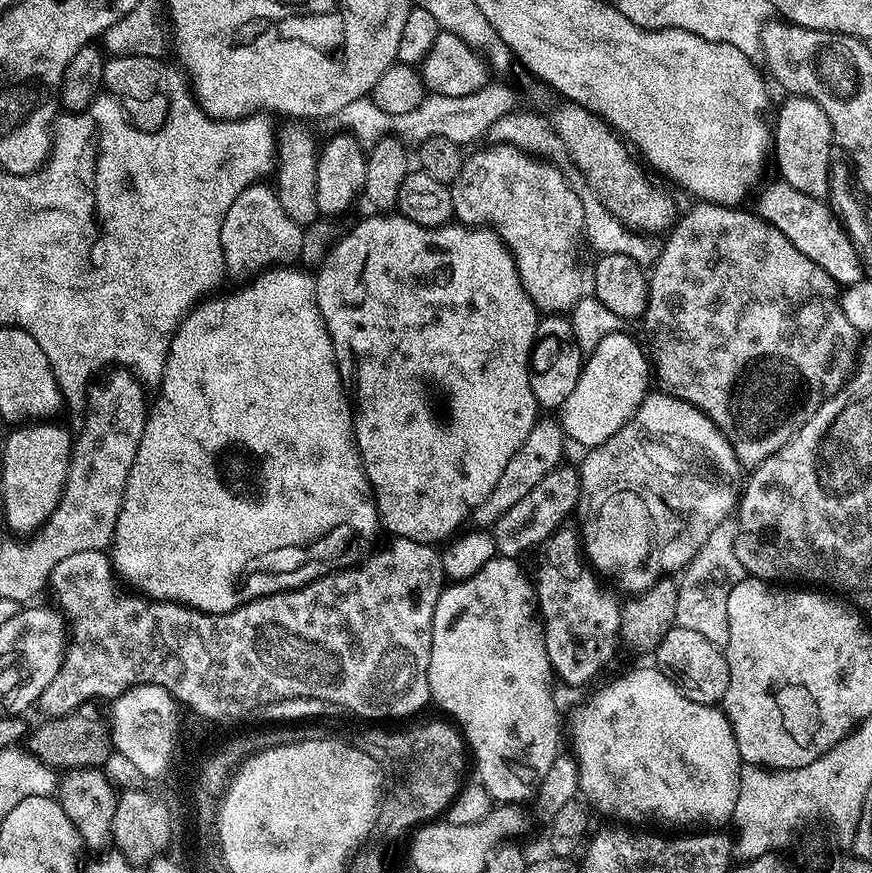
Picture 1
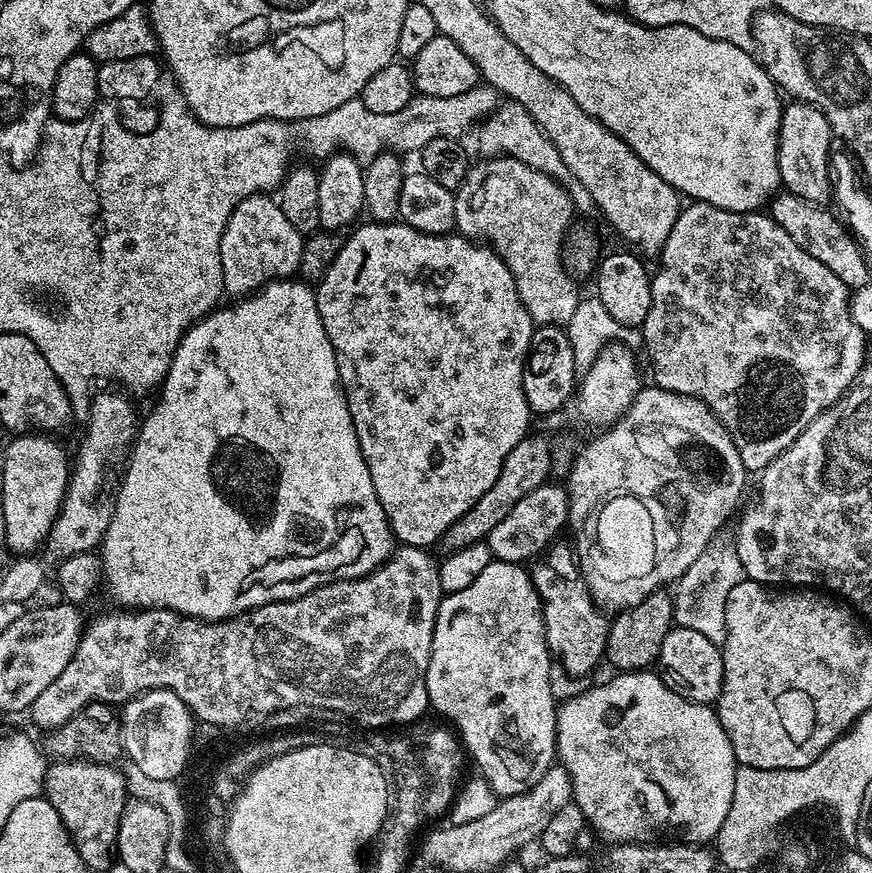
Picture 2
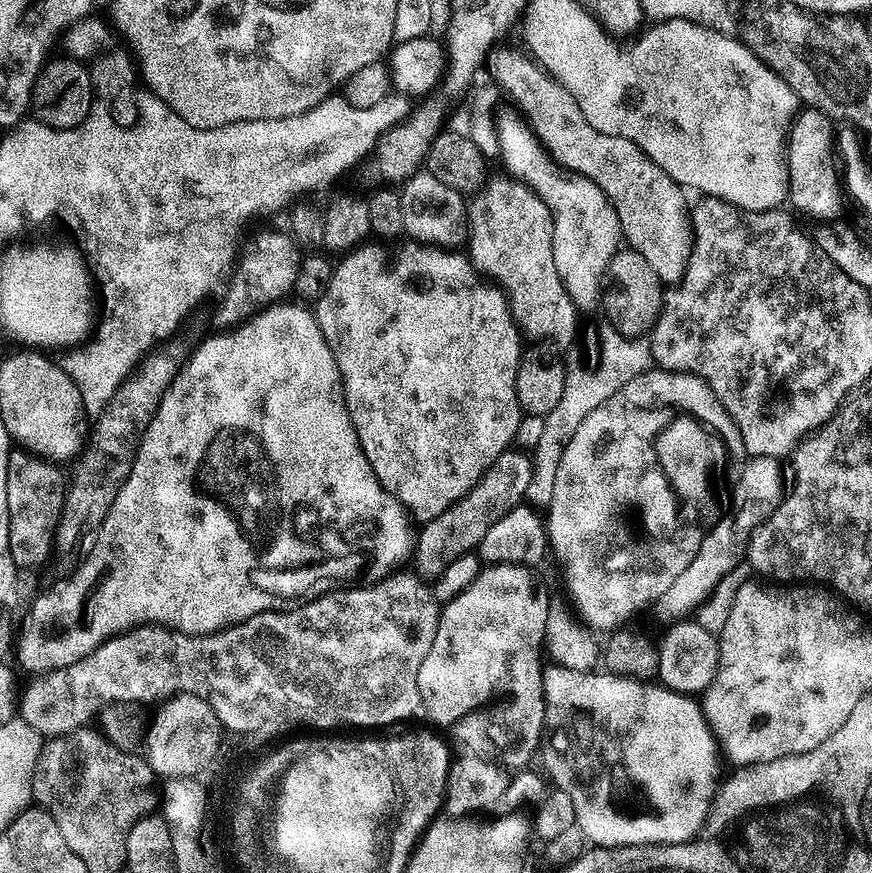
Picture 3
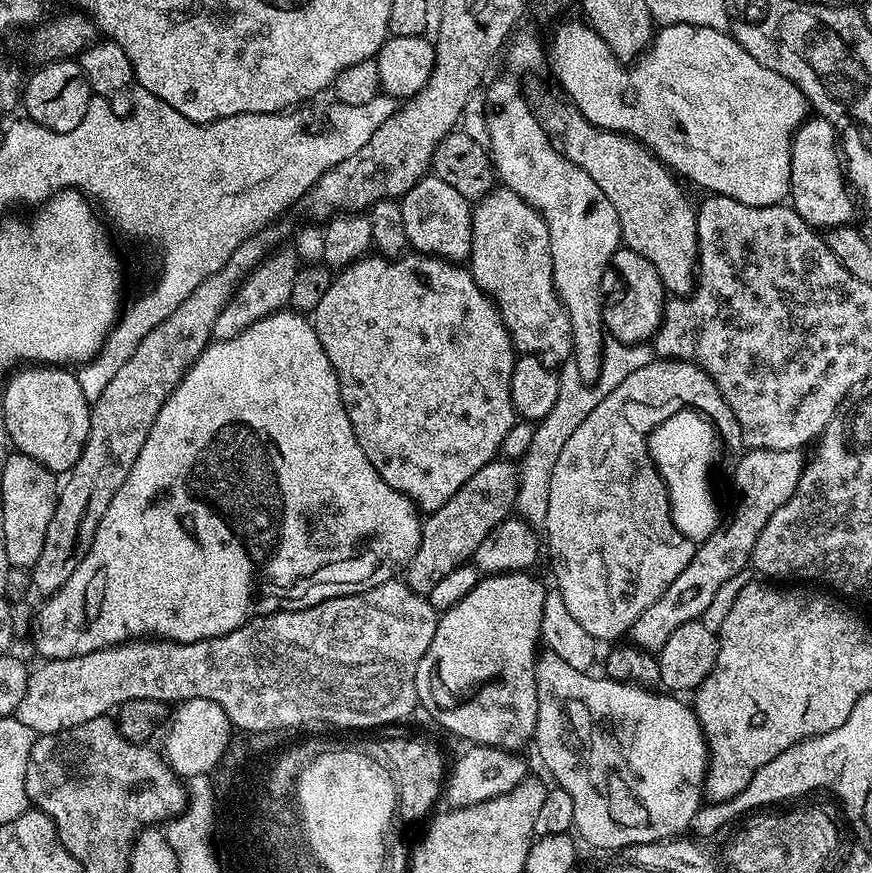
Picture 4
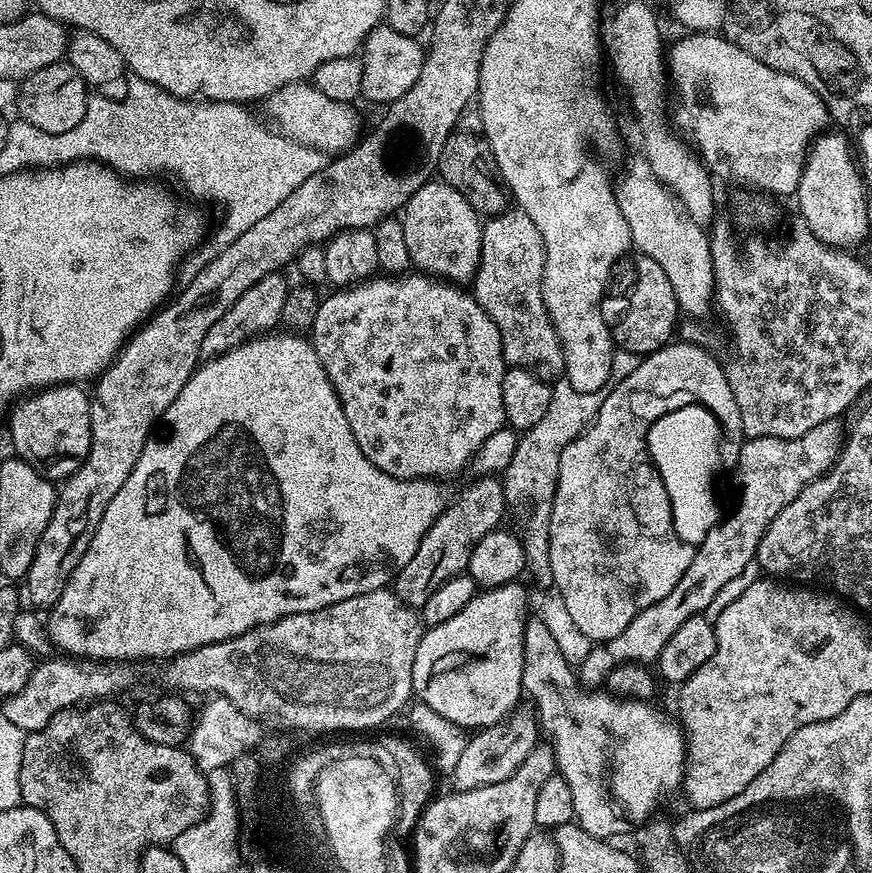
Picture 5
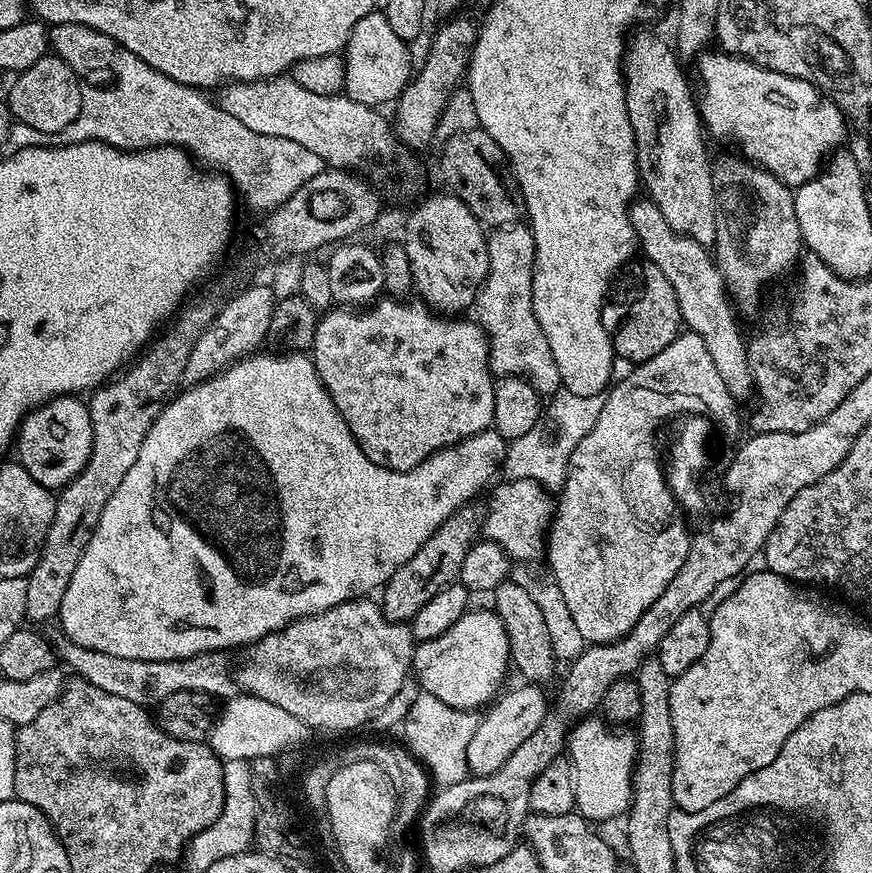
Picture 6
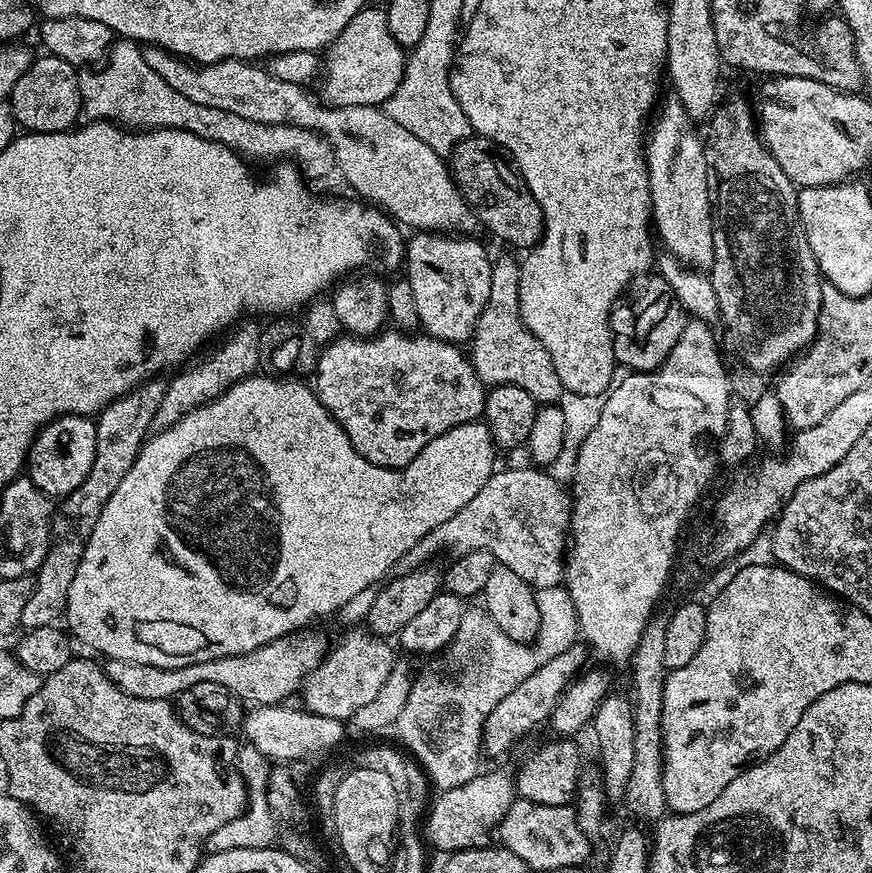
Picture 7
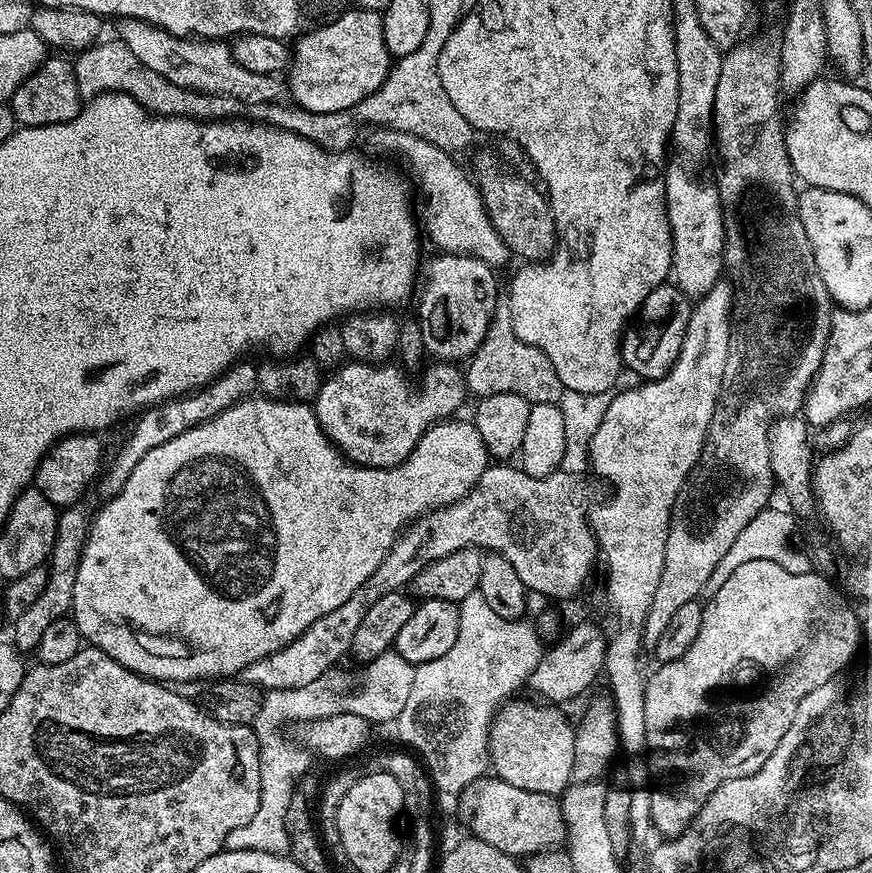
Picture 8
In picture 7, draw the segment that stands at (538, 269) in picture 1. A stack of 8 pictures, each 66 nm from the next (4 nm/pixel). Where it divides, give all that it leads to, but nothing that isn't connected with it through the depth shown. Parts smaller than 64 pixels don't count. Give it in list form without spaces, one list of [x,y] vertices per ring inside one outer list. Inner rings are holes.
[[[497,255],[492,261],[490,298],[486,298],[486,306],[476,323],[476,331],[472,333],[470,359],[484,385],[522,386],[522,390],[526,390],[526,394],[530,394],[537,405],[556,406],[566,389],[562,386],[562,378],[558,378],[558,370],[554,370],[554,362],[546,346],[542,346],[542,342],[538,342],[538,338],[534,338],[534,334],[522,322],[518,302],[519,281],[520,260]]]

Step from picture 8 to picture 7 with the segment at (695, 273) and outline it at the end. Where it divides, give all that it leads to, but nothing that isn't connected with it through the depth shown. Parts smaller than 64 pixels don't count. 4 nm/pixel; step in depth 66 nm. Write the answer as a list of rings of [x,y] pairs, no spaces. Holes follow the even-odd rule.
[[[674,94],[669,100],[659,105],[650,124],[650,135],[646,140],[644,161],[648,163],[650,194],[652,195],[652,219],[655,233],[664,239],[664,244],[671,255],[676,256],[690,268],[697,270],[711,269],[714,262],[714,238],[712,237],[712,197],[708,195],[706,178],[705,141],[696,137],[697,125],[684,108],[684,103]]]

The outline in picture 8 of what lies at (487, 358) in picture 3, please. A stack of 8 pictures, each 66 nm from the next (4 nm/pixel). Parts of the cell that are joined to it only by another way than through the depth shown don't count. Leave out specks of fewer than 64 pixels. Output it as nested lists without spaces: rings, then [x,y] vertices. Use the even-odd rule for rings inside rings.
[[[352,360],[351,362],[344,362],[339,368],[335,369],[331,373],[332,376],[323,381],[316,395],[314,401],[314,407],[316,409],[316,417],[318,422],[322,426],[322,430],[326,435],[328,435],[328,440],[334,445],[341,454],[344,455],[348,460],[351,460],[353,464],[361,464],[367,468],[396,468],[398,465],[404,463],[404,459],[409,456],[416,449],[416,443],[424,436],[426,429],[432,427],[434,424],[439,424],[441,422],[447,421],[449,418],[455,417],[456,412],[464,404],[464,396],[466,397],[466,385],[464,383],[464,372],[461,371],[455,363],[452,362],[432,362],[423,369],[420,384],[416,384],[412,388],[412,384],[407,380],[404,375],[406,375],[405,369],[403,367],[397,366],[392,362],[365,362],[362,360]]]

